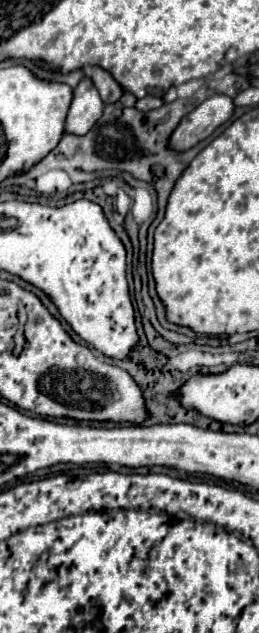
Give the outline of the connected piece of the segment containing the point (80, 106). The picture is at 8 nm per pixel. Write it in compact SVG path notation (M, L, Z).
M84 77L74 89L74 99L66 117L66 131L74 135L86 135L92 125L100 119L104 111L104 103L98 95L90 77Z

